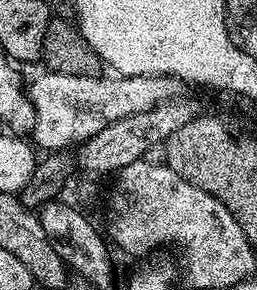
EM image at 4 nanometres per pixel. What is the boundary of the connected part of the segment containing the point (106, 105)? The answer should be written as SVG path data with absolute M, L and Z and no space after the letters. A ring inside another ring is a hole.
M48 70L42 73L27 88L29 101L35 110L31 140L38 149L45 148L41 150L49 152L72 149L99 134L99 130L111 126L111 122L131 114L143 114L143 110L151 110L178 95L178 81L171 76L76 76Z

